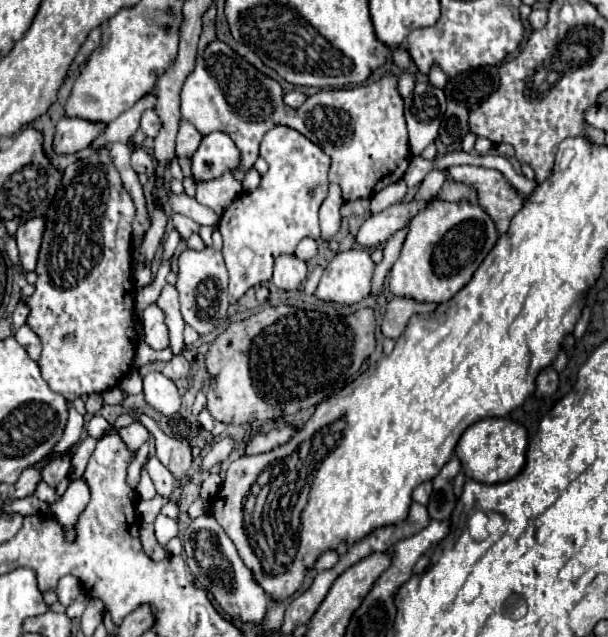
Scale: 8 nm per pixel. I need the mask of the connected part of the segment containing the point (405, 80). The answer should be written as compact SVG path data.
M404 72L404 74L398 78L398 92L400 92L400 96L406 98L406 96L412 92L412 88L414 88L414 78L412 78L408 72Z

